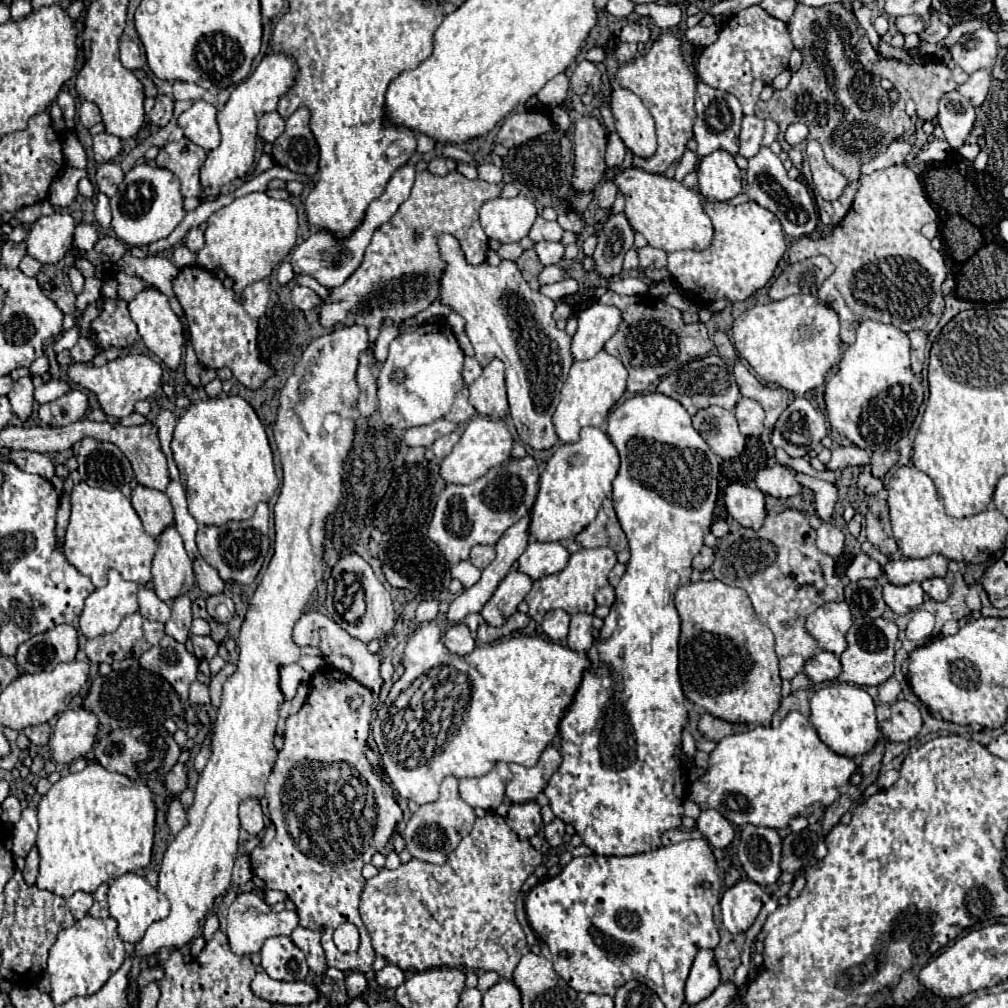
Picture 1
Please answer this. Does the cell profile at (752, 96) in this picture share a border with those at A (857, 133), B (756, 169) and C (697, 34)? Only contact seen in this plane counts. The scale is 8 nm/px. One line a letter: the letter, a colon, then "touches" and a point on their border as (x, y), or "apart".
A: touches (788, 30)
B: apart
C: touches (714, 41)

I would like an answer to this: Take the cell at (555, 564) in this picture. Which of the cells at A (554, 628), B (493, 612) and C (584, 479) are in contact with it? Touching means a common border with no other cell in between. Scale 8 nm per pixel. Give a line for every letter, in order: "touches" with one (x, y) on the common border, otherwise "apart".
A: apart
B: touches (524, 573)
C: touches (545, 541)

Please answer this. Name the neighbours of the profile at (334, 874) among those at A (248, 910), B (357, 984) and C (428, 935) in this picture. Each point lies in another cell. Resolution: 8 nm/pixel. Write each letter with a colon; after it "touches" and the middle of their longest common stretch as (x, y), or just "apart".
A: touches (298, 916)
B: touches (357, 971)
C: touches (362, 920)

